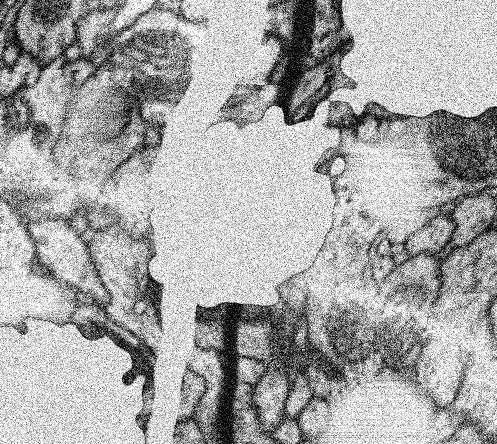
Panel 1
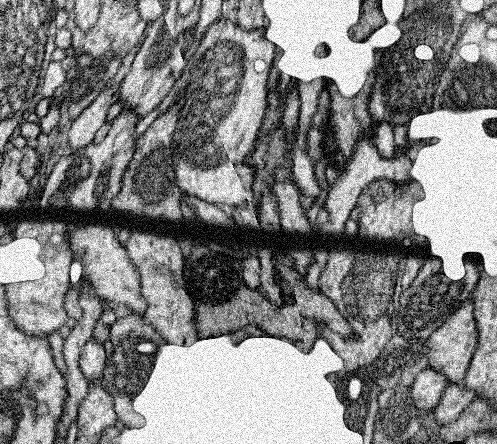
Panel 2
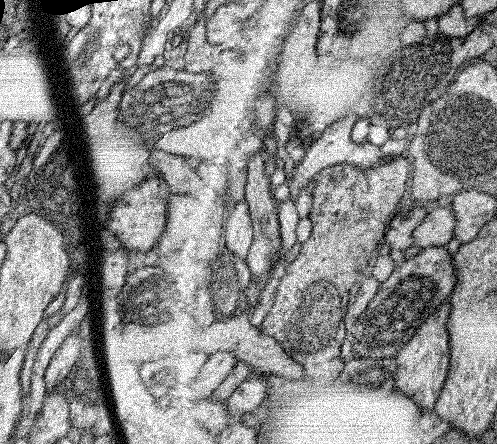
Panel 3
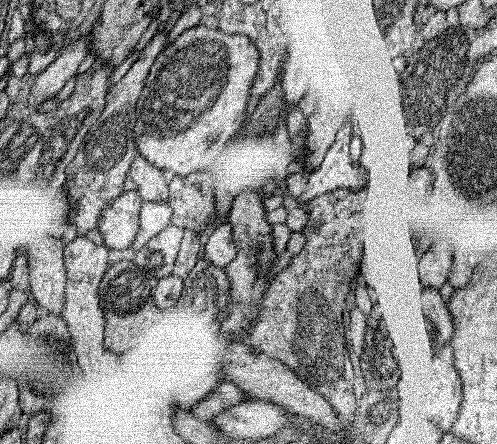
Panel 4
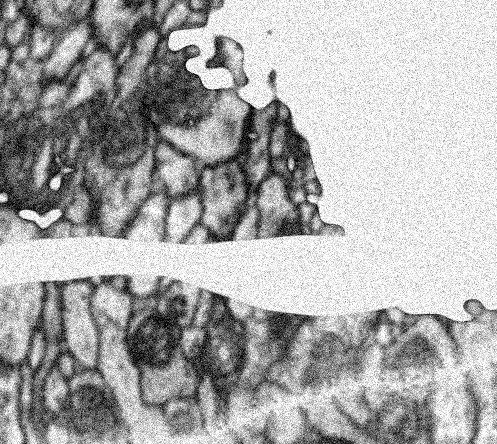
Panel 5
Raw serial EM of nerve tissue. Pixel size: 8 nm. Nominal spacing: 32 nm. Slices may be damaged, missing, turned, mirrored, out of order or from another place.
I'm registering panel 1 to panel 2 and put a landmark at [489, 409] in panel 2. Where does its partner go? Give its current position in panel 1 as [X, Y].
[482, 431]

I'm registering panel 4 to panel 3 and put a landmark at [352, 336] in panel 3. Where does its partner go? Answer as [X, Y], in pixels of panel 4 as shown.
[360, 370]

